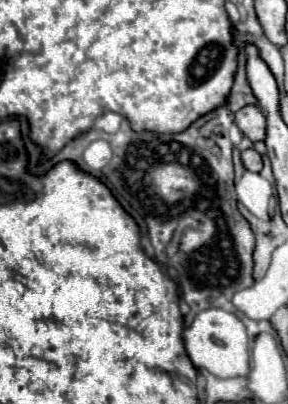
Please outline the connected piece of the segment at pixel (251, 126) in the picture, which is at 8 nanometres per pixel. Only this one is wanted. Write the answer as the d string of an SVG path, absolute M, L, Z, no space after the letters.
M250 105L250 107L244 107L242 111L238 111L236 125L252 141L266 139L266 117L264 117L262 109L256 105Z

